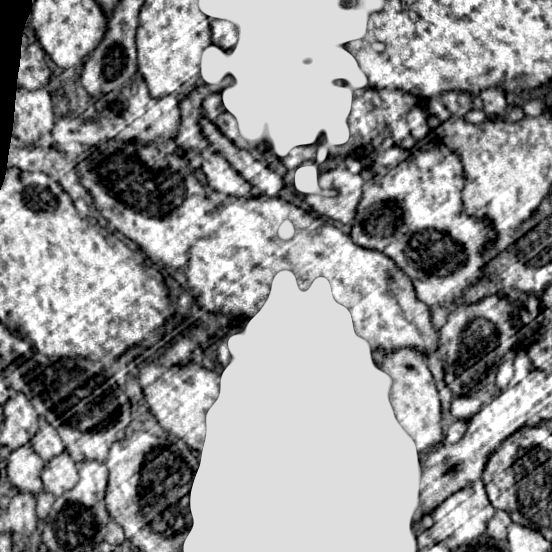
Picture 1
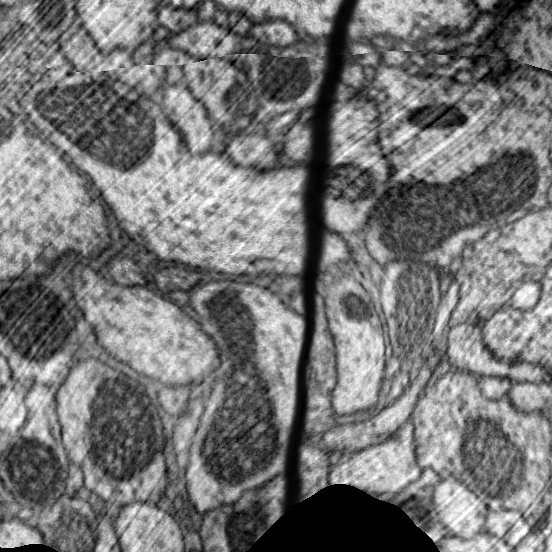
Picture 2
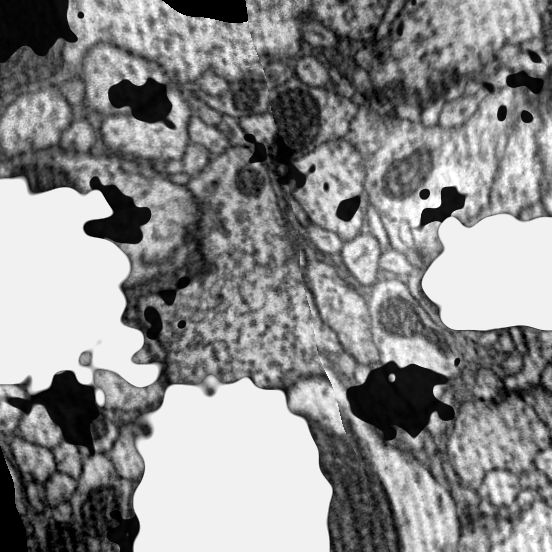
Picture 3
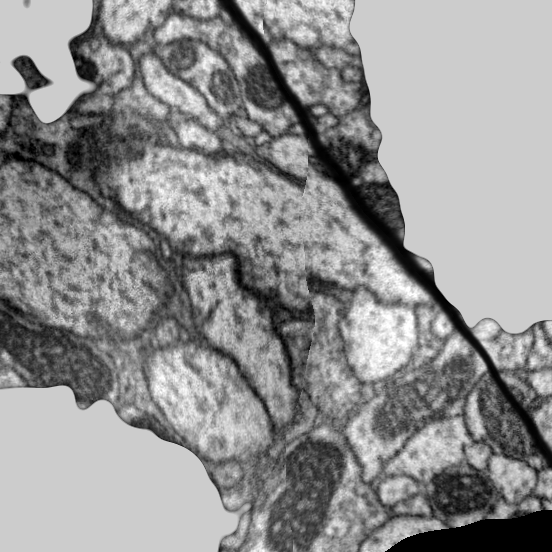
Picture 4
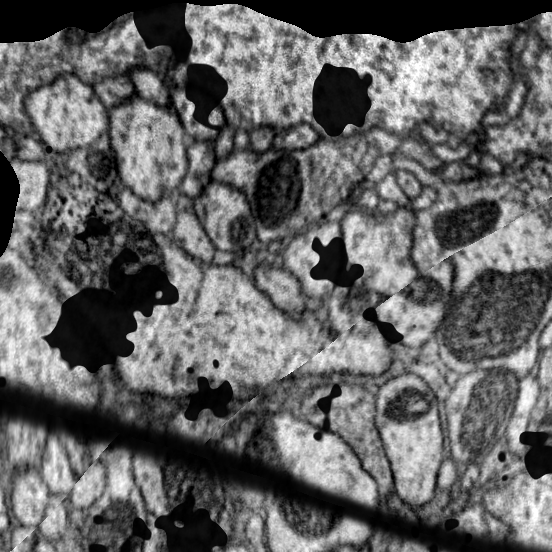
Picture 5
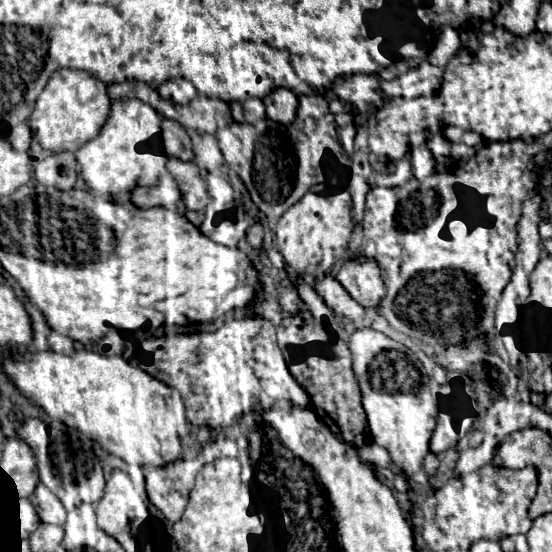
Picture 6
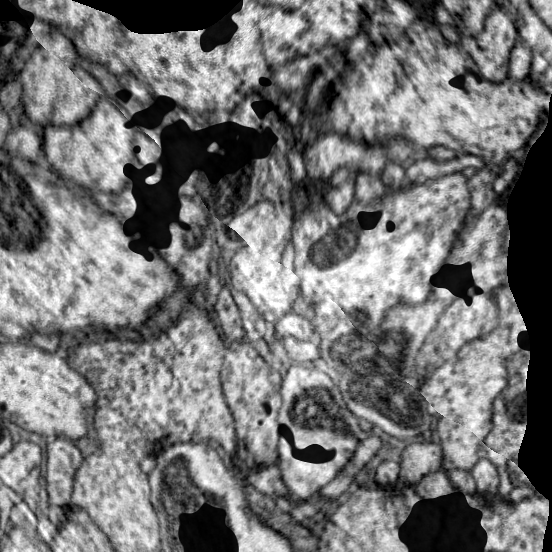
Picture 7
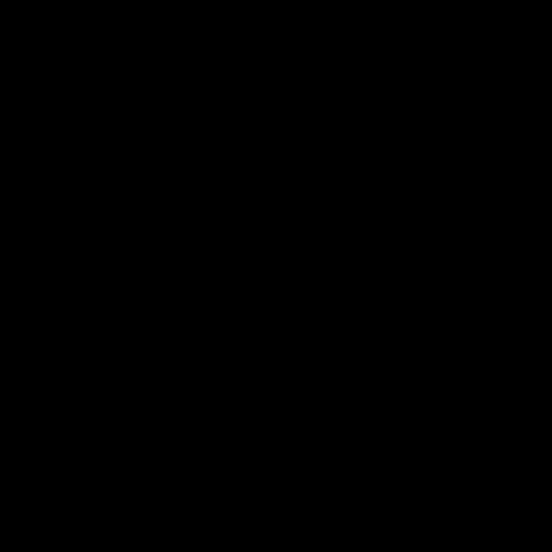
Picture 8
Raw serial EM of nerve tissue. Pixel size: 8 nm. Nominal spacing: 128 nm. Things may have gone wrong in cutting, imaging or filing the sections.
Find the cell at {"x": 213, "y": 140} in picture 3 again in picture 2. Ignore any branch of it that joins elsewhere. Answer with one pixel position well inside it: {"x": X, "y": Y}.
{"x": 189, "y": 118}

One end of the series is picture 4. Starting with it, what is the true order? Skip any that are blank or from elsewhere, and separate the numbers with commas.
4, 1, 2, 5, 6, 7, 3

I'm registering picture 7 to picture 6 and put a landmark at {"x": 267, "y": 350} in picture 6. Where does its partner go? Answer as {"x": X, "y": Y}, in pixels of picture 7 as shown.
{"x": 205, "y": 379}

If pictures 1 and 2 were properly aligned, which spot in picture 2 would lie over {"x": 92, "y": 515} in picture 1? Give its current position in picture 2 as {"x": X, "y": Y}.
{"x": 51, "y": 460}

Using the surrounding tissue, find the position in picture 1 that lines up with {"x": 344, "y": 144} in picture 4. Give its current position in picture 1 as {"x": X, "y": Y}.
{"x": 405, "y": 185}

